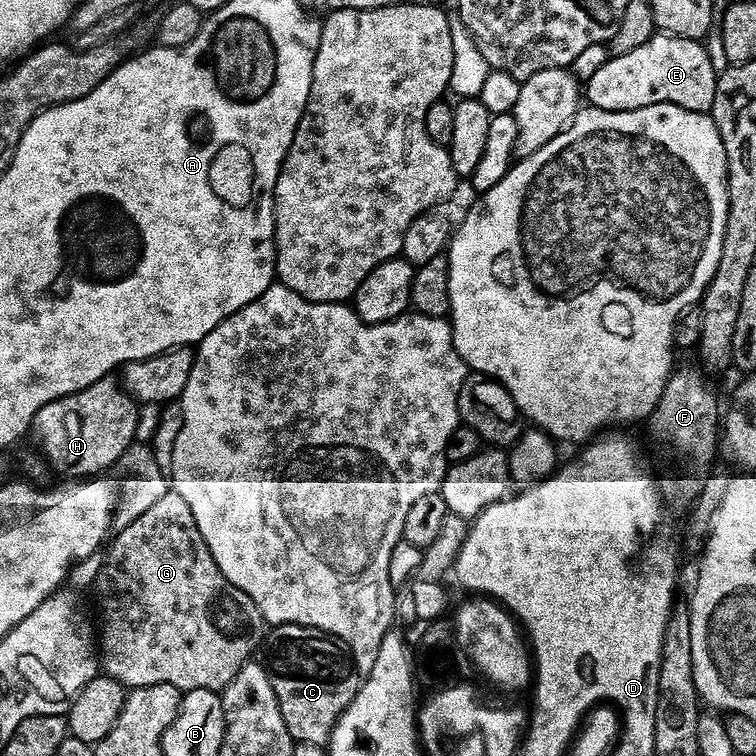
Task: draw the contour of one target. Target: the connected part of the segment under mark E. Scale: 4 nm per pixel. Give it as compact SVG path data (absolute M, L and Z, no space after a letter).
M657 34L646 42L642 42L638 50L630 50L621 56L609 55L602 70L594 70L592 77L586 81L586 100L593 108L611 112L645 108L651 104L677 104L679 108L685 108L691 112L708 112L714 102L717 75L710 62L707 47L701 41Z

